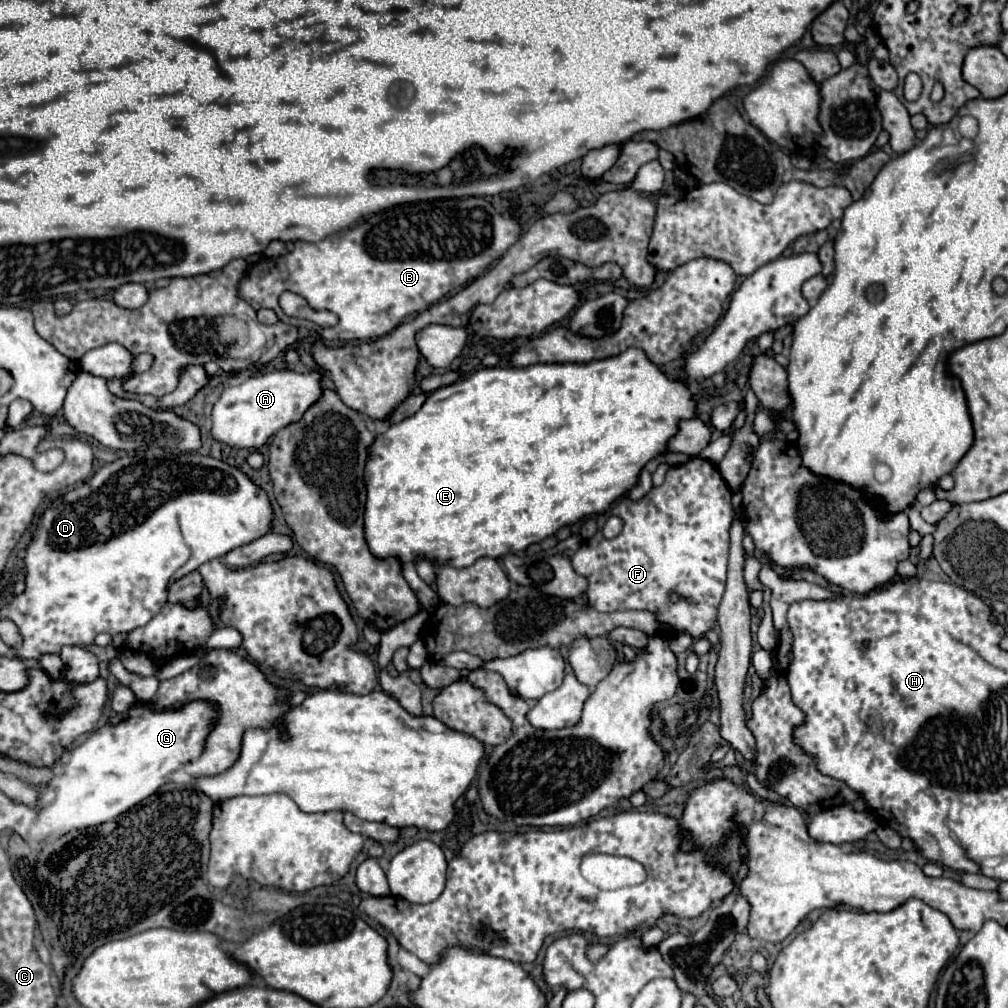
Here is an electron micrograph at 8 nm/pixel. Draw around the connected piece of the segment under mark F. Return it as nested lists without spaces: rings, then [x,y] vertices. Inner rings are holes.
[[[693,457],[681,465],[673,465],[669,471],[667,471],[667,477],[665,477],[665,483],[659,485],[659,487],[653,487],[645,497],[641,497],[639,501],[631,501],[631,499],[619,499],[609,511],[605,511],[603,515],[599,515],[599,529],[597,533],[583,541],[581,547],[575,551],[573,555],[573,569],[579,573],[579,575],[585,575],[587,581],[589,581],[589,587],[587,587],[587,601],[591,607],[595,607],[597,611],[617,611],[617,609],[643,609],[643,611],[651,611],[657,621],[661,625],[669,625],[669,629],[677,631],[677,633],[687,633],[691,635],[693,639],[701,639],[709,629],[715,629],[717,627],[717,607],[719,607],[719,601],[723,597],[723,591],[725,591],[725,577],[727,577],[727,551],[729,551],[729,527],[731,527],[731,521],[733,521],[733,507],[731,507],[731,489],[729,485],[723,481],[721,473],[717,471],[717,467],[705,459],[699,459],[699,457]],[[609,515],[617,515],[623,519],[623,531],[621,535],[617,535],[615,539],[605,539],[601,533],[603,533],[603,523]],[[671,591],[677,591],[677,595],[681,597],[679,601],[671,601],[669,599],[669,593]]]

